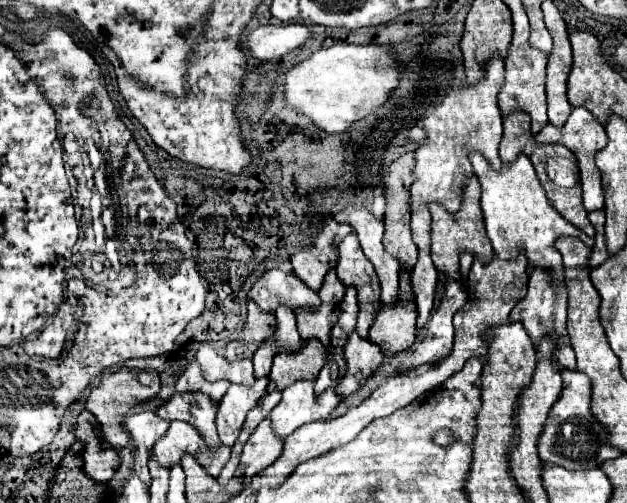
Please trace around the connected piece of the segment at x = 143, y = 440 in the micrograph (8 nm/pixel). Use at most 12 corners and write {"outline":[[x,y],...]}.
{"outline":[[154,410],[126,416],[136,444],[134,470],[150,484],[148,456],[170,422]]}

